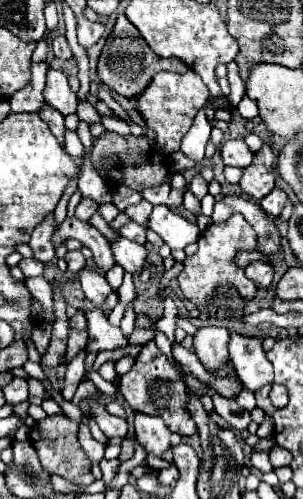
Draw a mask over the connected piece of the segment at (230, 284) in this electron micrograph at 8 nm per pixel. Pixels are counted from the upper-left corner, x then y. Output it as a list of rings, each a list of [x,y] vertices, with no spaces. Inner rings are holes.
[[[232,214],[230,220],[208,226],[198,238],[198,252],[192,256],[186,256],[184,270],[178,274],[178,284],[180,284],[180,292],[184,294],[184,298],[188,302],[192,302],[198,310],[212,310],[212,308],[230,310],[230,306],[226,306],[226,304],[216,306],[214,300],[220,296],[230,298],[230,294],[224,290],[236,290],[236,296],[242,300],[242,304],[248,304],[256,296],[258,288],[254,286],[254,282],[250,282],[250,278],[246,278],[244,268],[236,266],[234,258],[240,250],[256,252],[256,244],[258,244],[258,240],[256,240],[254,228],[246,222],[246,218],[242,214]]]

